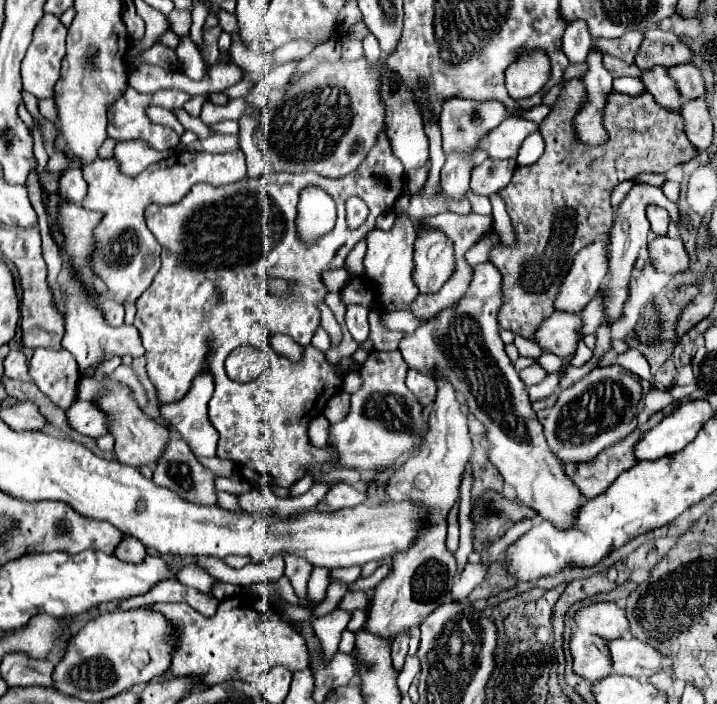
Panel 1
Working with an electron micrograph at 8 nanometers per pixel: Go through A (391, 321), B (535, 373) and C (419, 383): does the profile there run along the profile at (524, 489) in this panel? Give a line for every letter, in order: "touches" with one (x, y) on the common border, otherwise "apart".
A: touches (416, 329)
B: touches (521, 380)
C: touches (422, 372)

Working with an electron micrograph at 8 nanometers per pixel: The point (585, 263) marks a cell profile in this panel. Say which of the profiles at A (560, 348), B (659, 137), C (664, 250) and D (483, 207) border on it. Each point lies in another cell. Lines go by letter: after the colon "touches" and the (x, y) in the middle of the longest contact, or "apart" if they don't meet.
A: touches (566, 312)
B: touches (569, 269)
C: apart
D: apart

